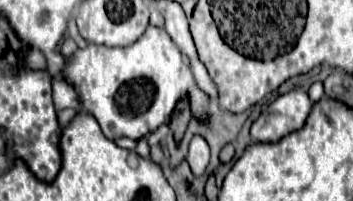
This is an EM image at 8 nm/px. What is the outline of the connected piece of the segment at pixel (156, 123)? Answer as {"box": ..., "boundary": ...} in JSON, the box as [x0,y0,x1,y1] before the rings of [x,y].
{"box":[56,25,204,141],"boundary":[[[152,25],[128,47],[86,45],[78,49],[56,77],[74,85],[82,109],[96,117],[102,133],[112,141],[120,137],[134,141],[148,137],[170,121],[174,105],[184,95],[190,97],[192,111],[204,115],[204,93],[194,85],[194,77],[190,67],[182,61],[182,53],[164,29]]]}

